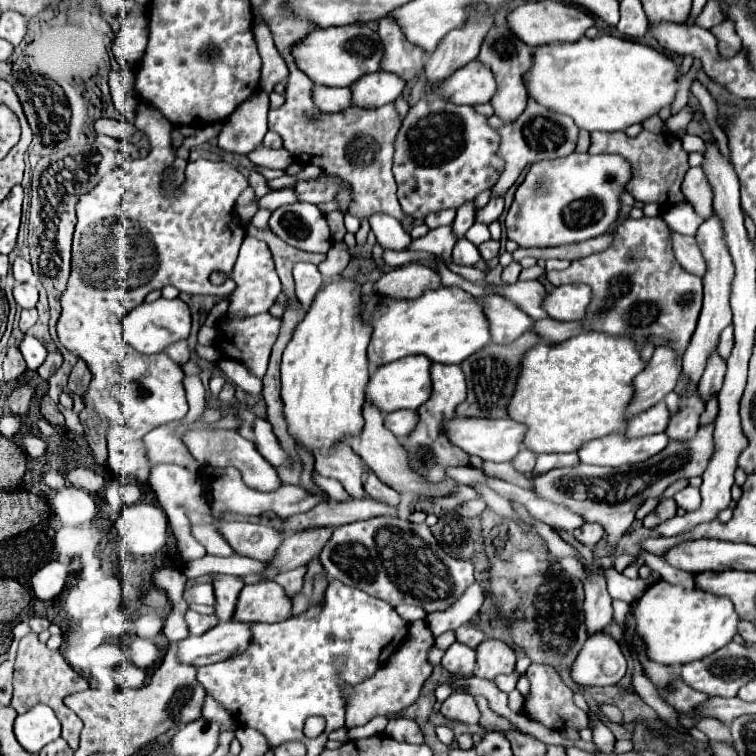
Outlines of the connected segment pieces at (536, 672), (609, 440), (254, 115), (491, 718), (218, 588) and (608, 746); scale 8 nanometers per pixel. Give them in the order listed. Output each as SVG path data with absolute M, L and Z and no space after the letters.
M532 663L526 671L530 681L530 697L524 703L526 713L542 725L554 729L554 715L562 725L572 729L586 727L586 713L572 701L570 689L550 665Z
M612 433L602 439L586 441L576 453L580 463L586 465L608 465L620 467L636 461L646 461L648 457L660 453L668 445L668 437L664 433L646 435L640 439L626 439L624 433Z
M258 91L252 97L248 97L238 109L228 117L228 123L224 121L222 133L218 137L218 145L222 151L230 153L250 153L254 147L258 147L266 135L266 115L270 109L268 93Z
M478 695L478 697L476 697L476 703L478 703L480 713L482 713L478 725L480 725L484 731L512 731L512 729L518 729L514 723L510 723L510 721L504 719L504 717L500 717L498 713L494 713L494 711L488 707L486 697Z
M212 575L212 585L216 593L216 617L220 621L232 621L232 615L236 611L238 595L244 587L244 581L234 575Z
M590 711L588 713L590 715L590 719L594 721L594 743L598 745L598 749L602 751L602 753L610 753L612 749L614 749L614 735L612 735L612 731L600 721L600 717L598 717L598 713L594 713L594 711Z

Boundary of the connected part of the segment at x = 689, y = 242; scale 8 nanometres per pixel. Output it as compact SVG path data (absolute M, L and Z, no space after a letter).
M672 233L672 245L674 245L674 253L676 253L676 259L680 261L680 265L684 265L684 269L688 269L690 273L694 273L698 277L704 277L706 263L704 263L700 247L696 243L696 237Z

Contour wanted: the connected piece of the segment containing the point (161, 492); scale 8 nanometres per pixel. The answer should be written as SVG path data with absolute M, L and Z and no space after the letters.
M160 463L152 469L152 475L150 475L150 487L154 489L156 497L158 497L158 503L160 507L166 511L168 515L168 523L172 527L172 533L176 535L178 539L178 549L182 553L182 559L186 561L192 561L192 559L200 559L206 555L206 549L190 535L190 521L186 517L186 513L190 509L198 511L198 513L210 513L210 507L206 505L206 501L202 499L202 485L198 481L198 477L194 473L190 473L188 469L180 467L180 465L174 465L174 463Z

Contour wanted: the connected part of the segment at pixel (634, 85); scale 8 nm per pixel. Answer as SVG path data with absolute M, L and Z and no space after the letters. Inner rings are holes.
M602 35L596 39L582 37L580 41L574 41L574 43L556 43L556 45L536 47L534 65L528 71L526 85L528 85L528 95L532 99L540 101L542 105L550 105L550 109L556 109L564 115L570 115L580 129L624 131L634 123L642 123L648 117L658 115L662 107L670 107L678 91L680 75L682 75L680 65L670 55L630 39Z

